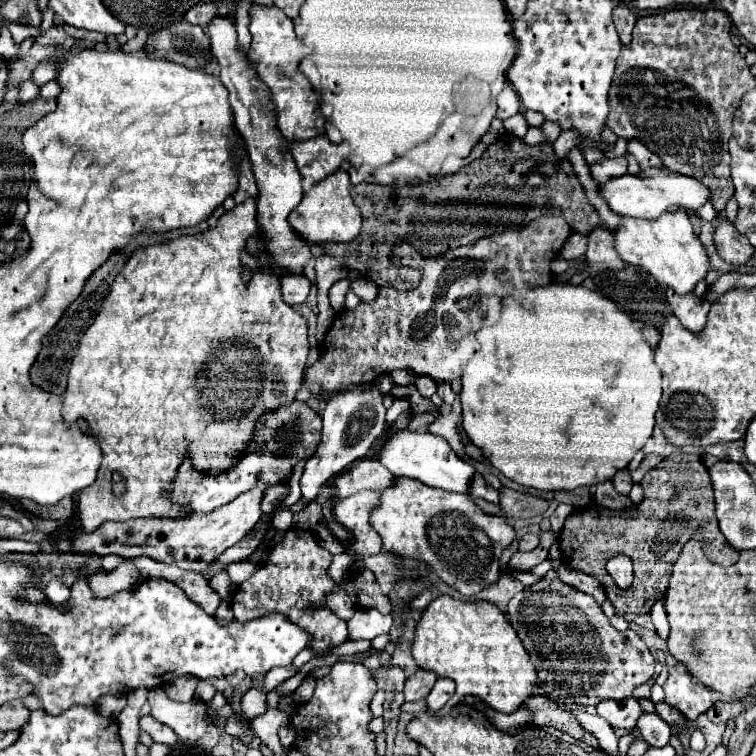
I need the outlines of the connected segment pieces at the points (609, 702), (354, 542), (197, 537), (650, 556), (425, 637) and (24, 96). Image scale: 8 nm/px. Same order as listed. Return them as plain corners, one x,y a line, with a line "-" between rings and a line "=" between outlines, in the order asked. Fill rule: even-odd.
626,697
626,699
602,699
596,705
596,713
604,717
612,727
632,731
636,727
638,717
644,711
634,697
=
362,491
340,499
334,505
334,515
342,527
352,535
346,545
346,553
356,553
360,557
370,557
380,553
382,539
370,525
370,513
380,505
380,495
374,491
=
250,489
238,495
234,501
218,507
210,513
196,513
186,519
128,519
128,521
106,521
94,533
82,533
74,539
72,547
78,553
88,555
120,555
120,557
138,557
146,555
154,561
178,565
188,571
204,571
212,561
216,561
224,549
236,545
248,531
258,523
262,509
260,503
264,499
264,489
=
700,459
682,463
676,469
652,469
640,481
644,489
644,501
638,505
638,517
632,511
622,511
618,517
610,513
606,507
584,509
566,519
566,525
560,535
562,557
580,569
582,573
596,575
604,573
604,567
610,557
624,553
634,561
634,585
630,589
610,587
612,583
602,583
608,591
608,599
614,603
616,615
640,615
650,613
654,605
654,597
658,591
658,601
664,597
668,575
682,551
682,547
692,539
694,527
710,525
710,539
704,539
702,551
712,563
732,565
738,561
740,553
730,547
726,537
718,529
718,521
714,517
714,497
712,497
712,481
708,469
=
448,595
436,597
422,613
416,625
412,655
420,669
434,671
438,677
448,677
456,683
456,692
445,706
435,712
437,717
450,713
466,695
476,695
500,713
518,711
538,687
536,667
530,661
520,637
510,627
510,621
496,605
488,601
462,603
=
24,81
20,85
20,103
30,101
30,95
38,95
38,93
40,93
40,87
34,81

